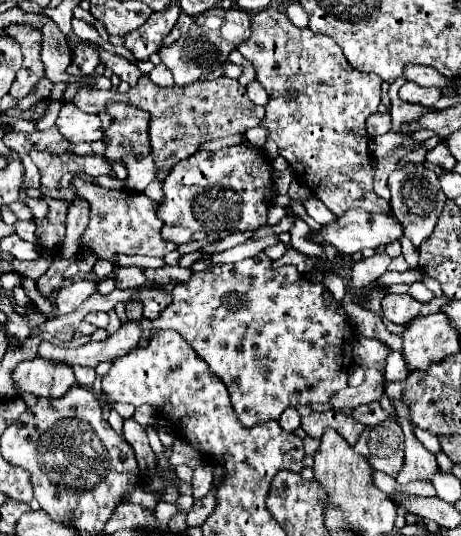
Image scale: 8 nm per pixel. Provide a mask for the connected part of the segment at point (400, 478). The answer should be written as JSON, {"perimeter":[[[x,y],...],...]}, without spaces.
{"perimeter":[[[383,393],[379,402],[384,410],[396,415],[403,436],[405,436],[405,456],[403,456],[403,466],[397,474],[397,482],[399,484],[409,484],[409,482],[415,482],[415,480],[429,482],[429,476],[433,476],[439,470],[435,456],[415,438],[411,424],[397,415],[386,393]]]}

